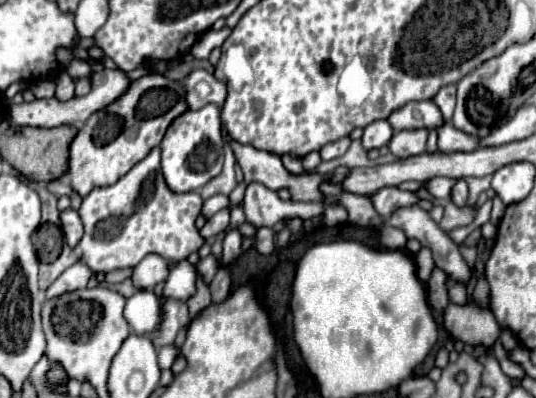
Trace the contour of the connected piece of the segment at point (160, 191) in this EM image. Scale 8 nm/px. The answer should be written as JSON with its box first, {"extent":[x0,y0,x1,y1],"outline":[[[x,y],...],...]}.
{"extent":[79,148,205,272],"outline":[[[153,148],[113,186],[93,188],[81,202],[79,216],[85,234],[79,240],[83,262],[93,272],[113,272],[137,266],[147,254],[159,254],[167,260],[185,260],[205,240],[195,226],[203,200],[197,192],[175,194],[163,180],[159,166],[159,148]]]}

